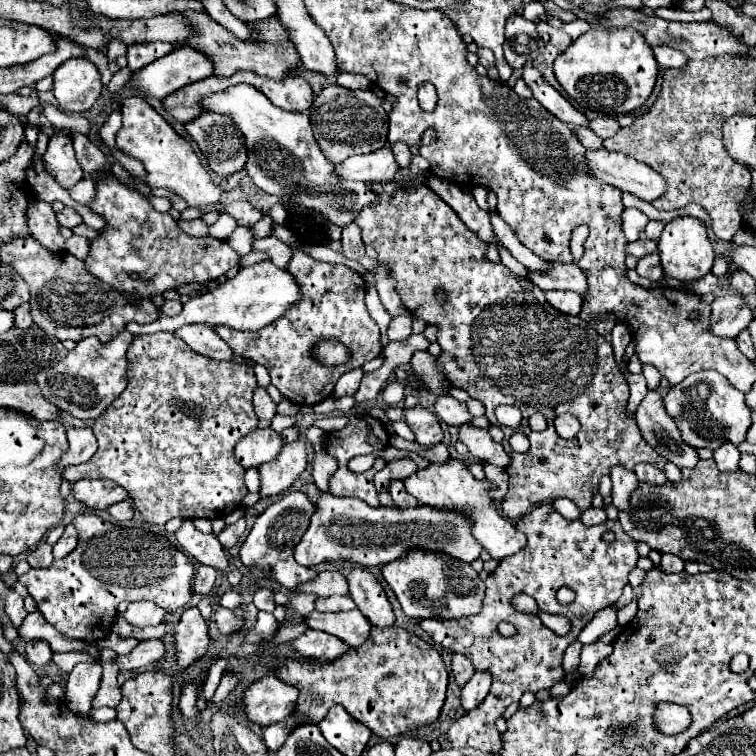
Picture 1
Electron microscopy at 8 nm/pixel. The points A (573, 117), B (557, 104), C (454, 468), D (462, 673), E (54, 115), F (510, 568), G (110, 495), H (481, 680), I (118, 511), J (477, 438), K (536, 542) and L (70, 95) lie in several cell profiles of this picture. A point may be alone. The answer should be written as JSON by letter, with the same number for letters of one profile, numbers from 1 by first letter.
{"A":1,"B":1,"C":2,"D":3,"E":4,"F":5,"G":6,"H":7,"I":8,"J":9,"K":5,"L":10}

